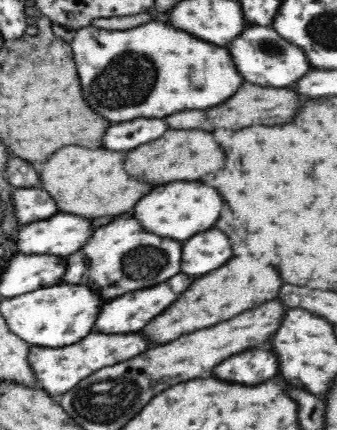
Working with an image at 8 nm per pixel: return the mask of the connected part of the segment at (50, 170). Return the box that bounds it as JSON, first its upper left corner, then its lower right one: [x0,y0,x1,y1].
[41,145,153,219]

